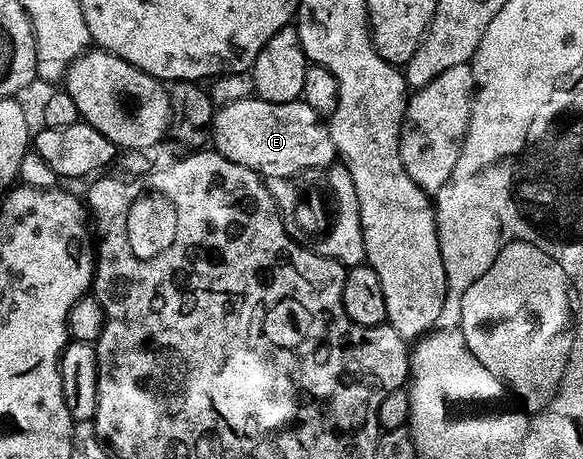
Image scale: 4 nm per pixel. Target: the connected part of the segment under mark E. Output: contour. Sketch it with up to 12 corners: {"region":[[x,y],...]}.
{"region":[[302,99],[220,106],[211,141],[272,180],[327,168],[330,126]]}

